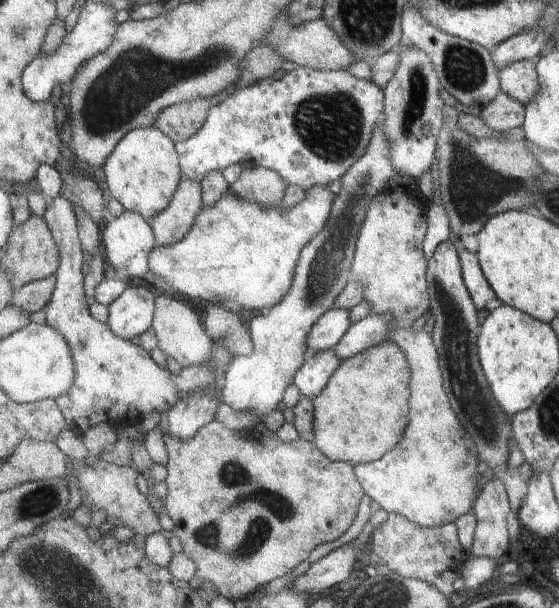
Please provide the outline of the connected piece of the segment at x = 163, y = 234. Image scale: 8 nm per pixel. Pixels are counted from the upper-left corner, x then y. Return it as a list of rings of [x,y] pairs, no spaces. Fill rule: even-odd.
[[[185,175],[170,208],[150,222],[158,244],[172,246],[186,240],[205,207],[203,182]]]

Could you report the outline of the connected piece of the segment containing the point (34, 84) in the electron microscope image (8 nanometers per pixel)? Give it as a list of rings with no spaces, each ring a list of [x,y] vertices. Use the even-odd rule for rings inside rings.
[[[88,1],[77,25],[72,32],[66,35],[66,40],[62,42],[58,52],[56,54],[46,54],[46,56],[41,54],[24,72],[24,92],[27,92],[32,100],[43,102],[52,98],[52,94],[58,86],[66,86],[70,82],[74,83],[74,78],[78,76],[78,70],[82,68],[82,64],[86,60],[89,61],[94,56],[102,54],[114,44],[114,39],[122,24],[118,22],[118,12],[112,5]]]

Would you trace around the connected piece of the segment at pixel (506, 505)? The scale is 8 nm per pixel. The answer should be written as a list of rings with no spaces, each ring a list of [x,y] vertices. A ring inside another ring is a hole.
[[[490,479],[476,499],[476,544],[472,554],[477,557],[488,557],[499,561],[506,557],[510,539],[506,518],[510,512],[510,503],[504,485],[504,480]]]

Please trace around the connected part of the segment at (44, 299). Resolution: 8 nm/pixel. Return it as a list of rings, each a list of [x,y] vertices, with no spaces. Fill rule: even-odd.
[[[57,276],[27,284],[20,292],[16,291],[13,304],[30,313],[44,310],[52,302],[57,286]]]

